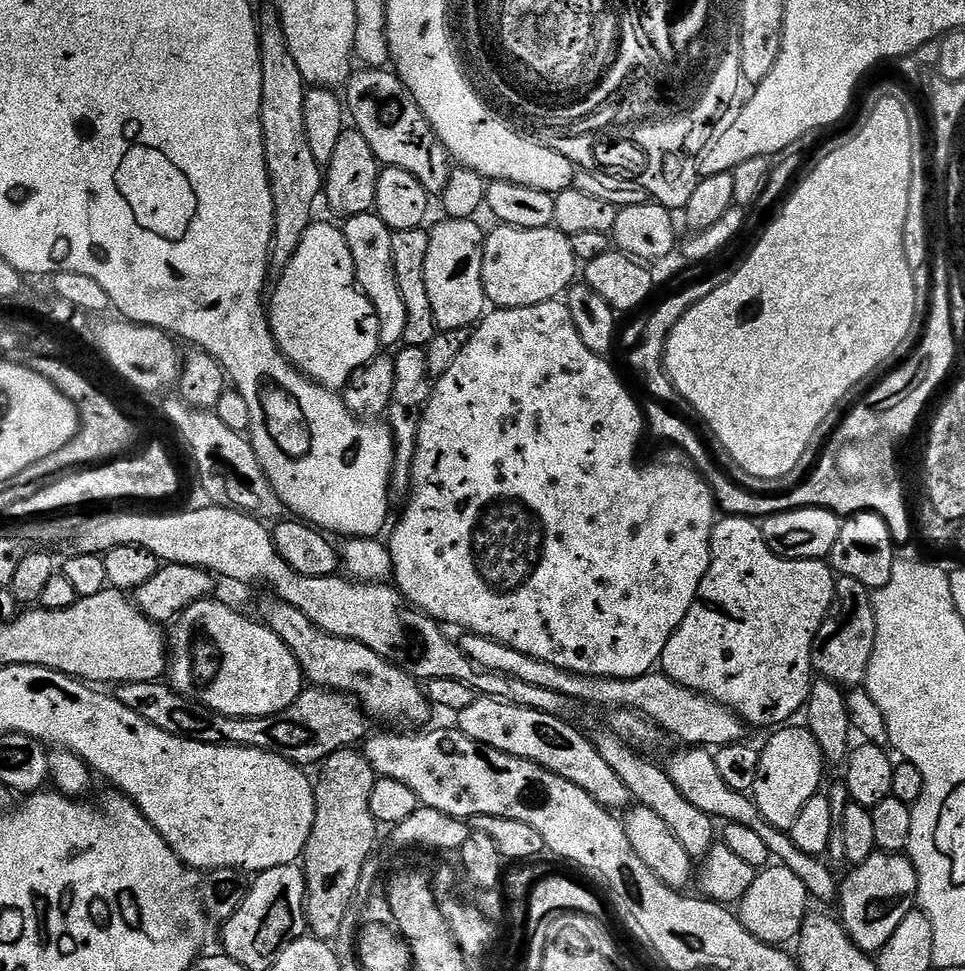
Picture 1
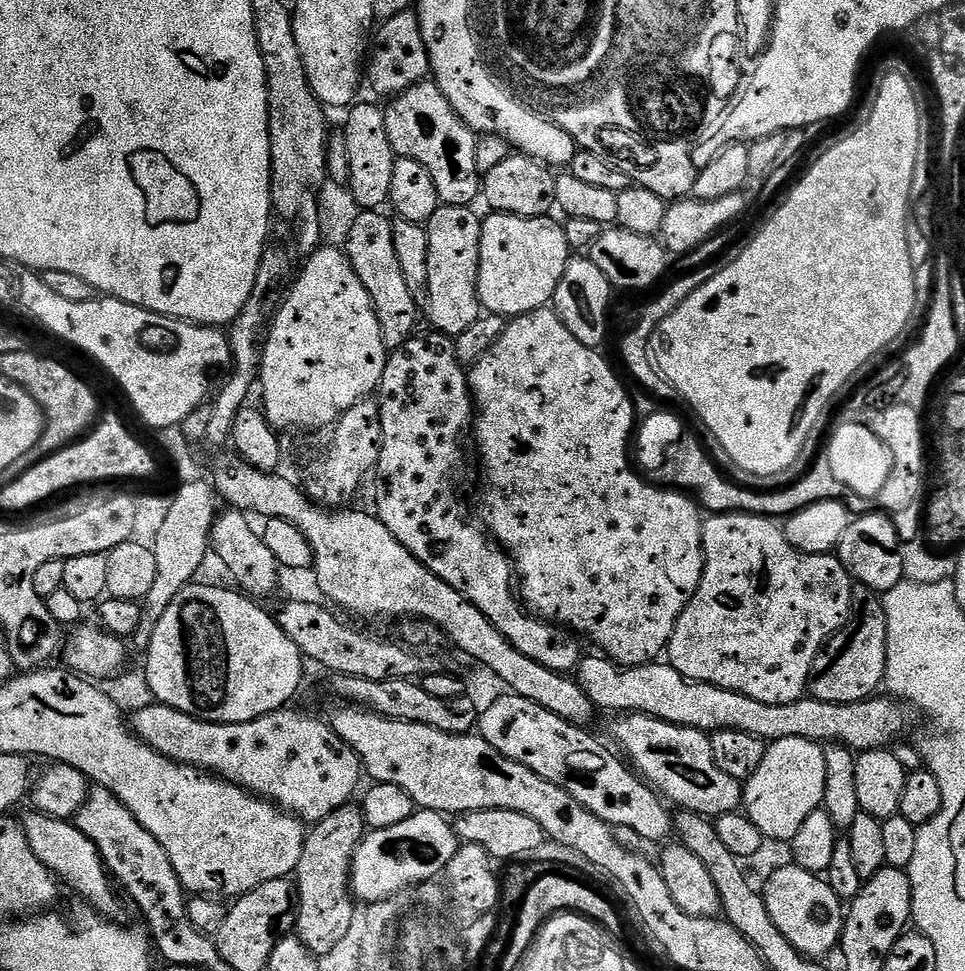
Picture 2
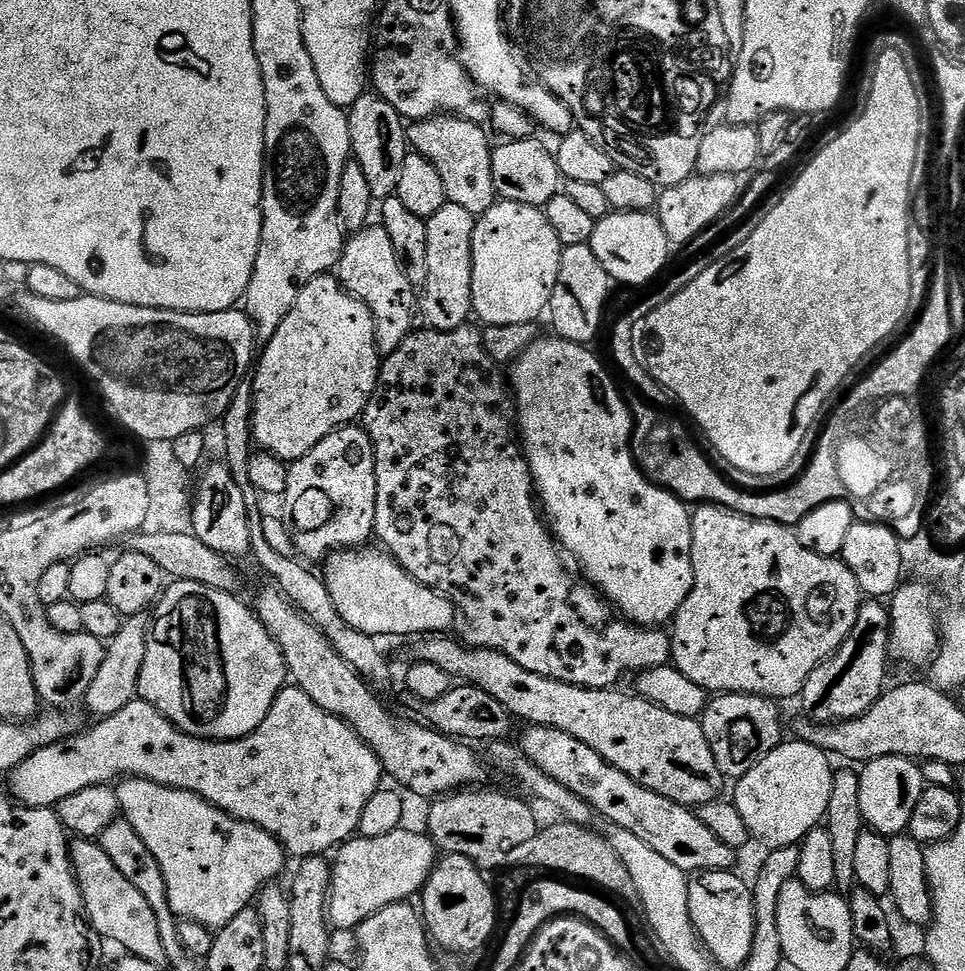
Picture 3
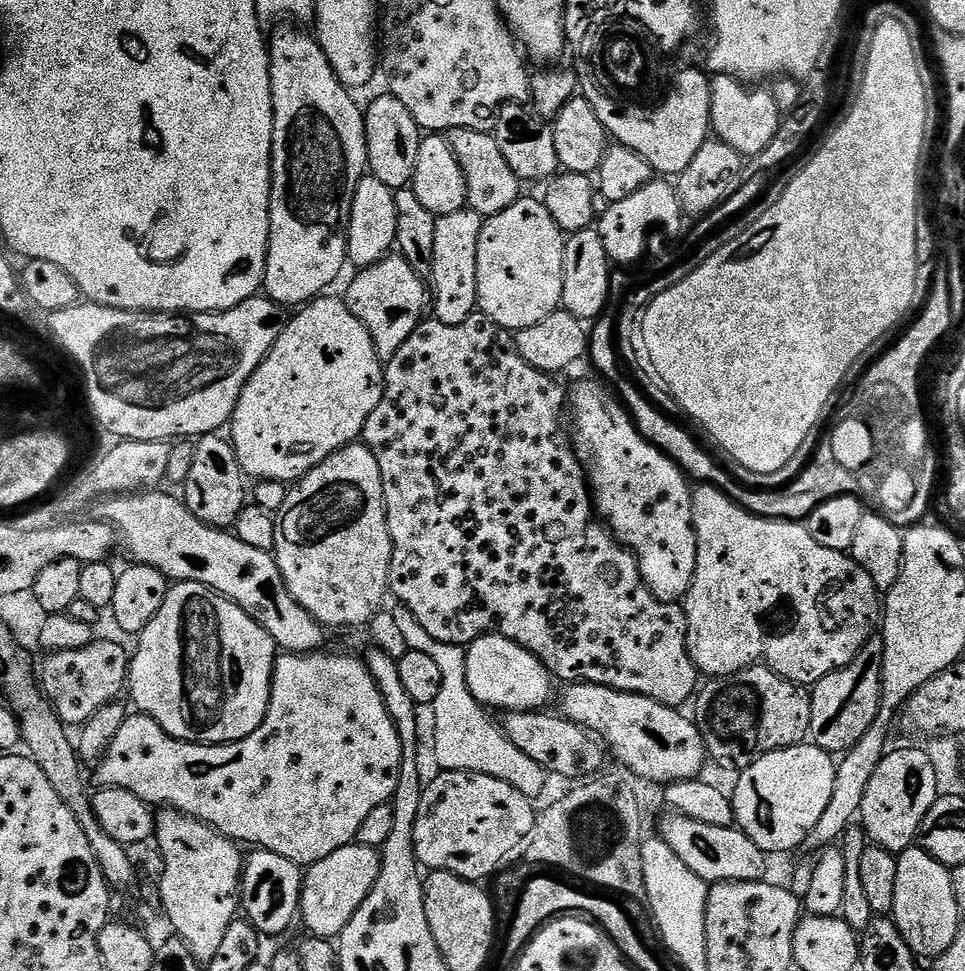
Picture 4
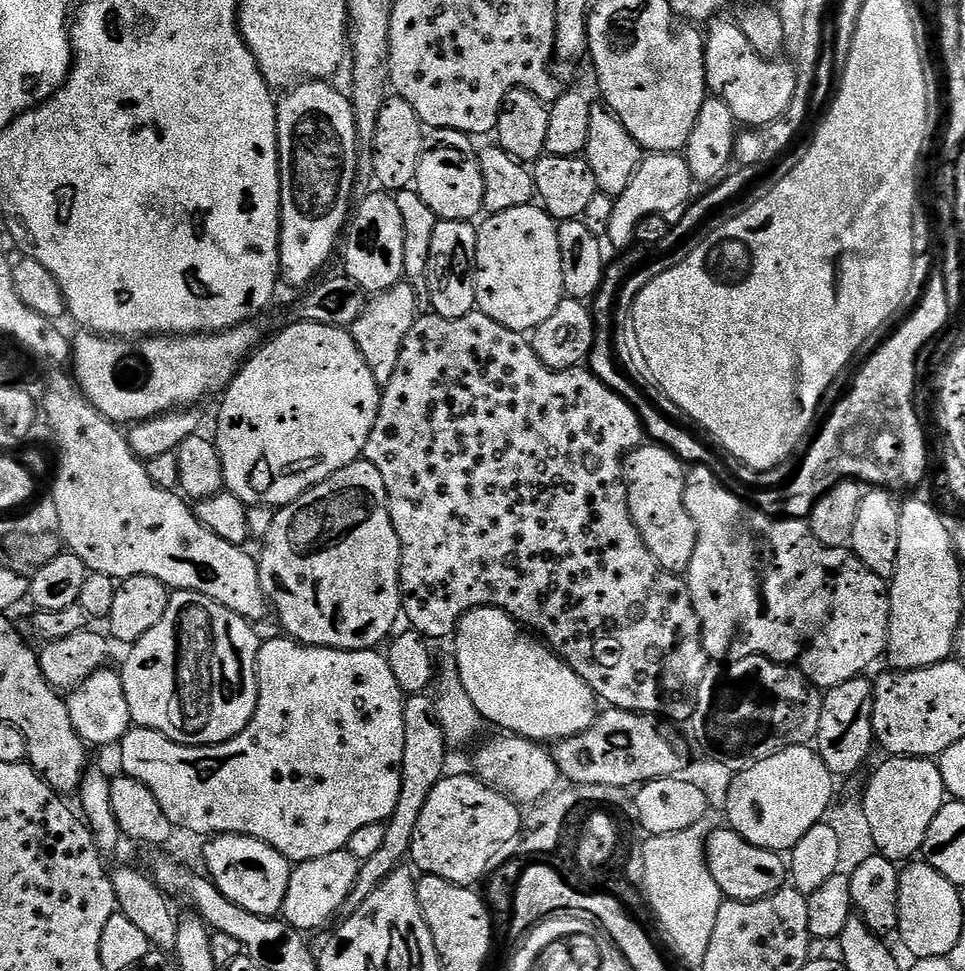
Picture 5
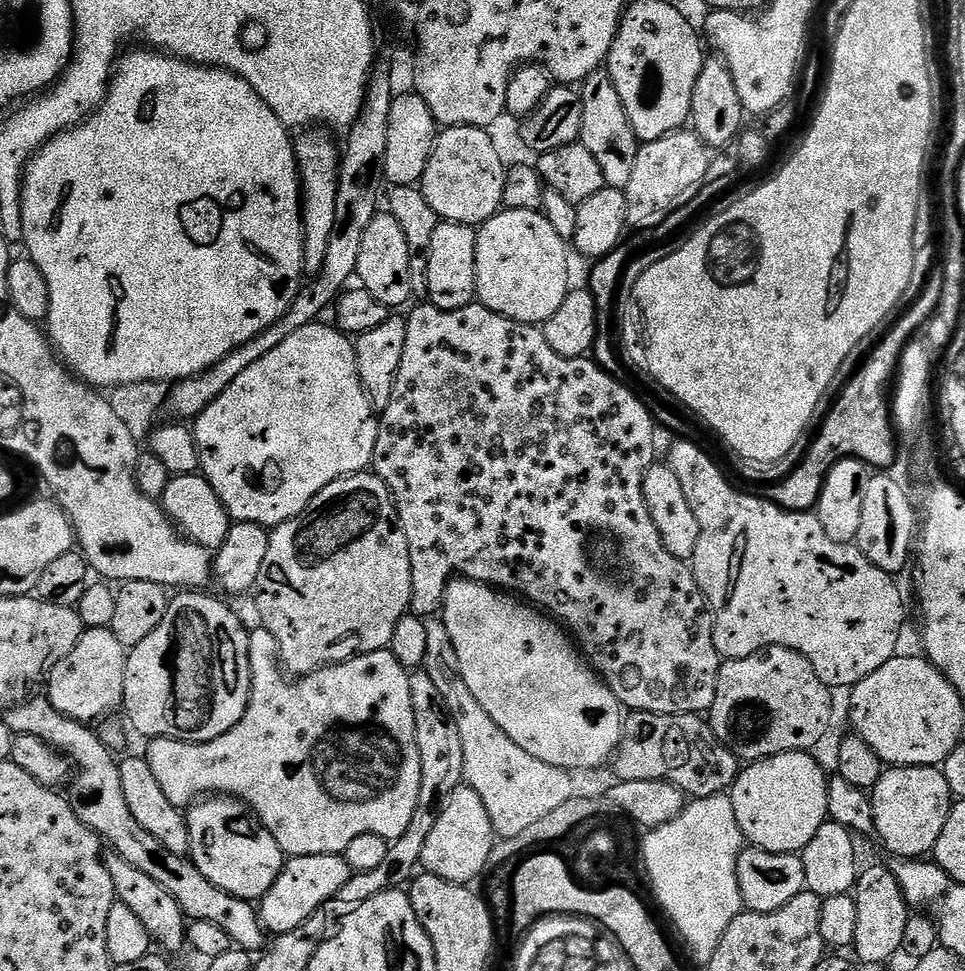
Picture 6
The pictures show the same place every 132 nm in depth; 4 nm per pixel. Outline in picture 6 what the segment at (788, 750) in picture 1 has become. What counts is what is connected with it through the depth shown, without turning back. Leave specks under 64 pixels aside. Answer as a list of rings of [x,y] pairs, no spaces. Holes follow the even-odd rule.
[[[811,751],[787,752],[771,756],[765,760],[753,760],[741,767],[732,783],[730,795],[734,806],[734,818],[738,818],[738,826],[742,830],[745,841],[753,848],[761,848],[767,852],[803,853],[805,846],[818,834],[818,830],[829,819],[828,786],[830,776],[812,757]]]

